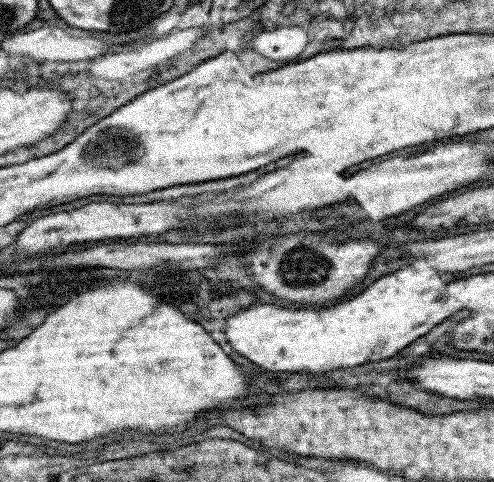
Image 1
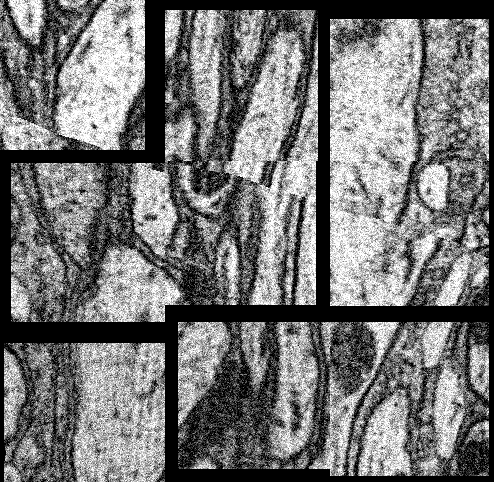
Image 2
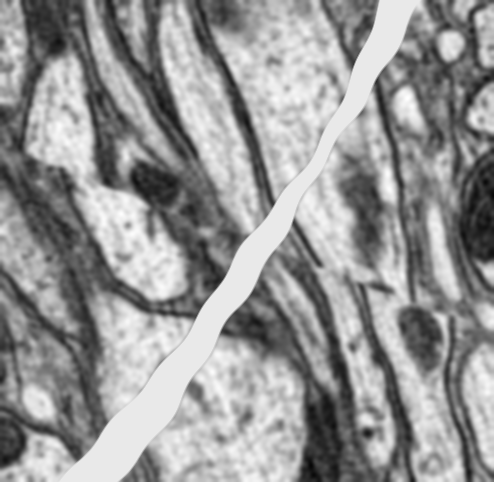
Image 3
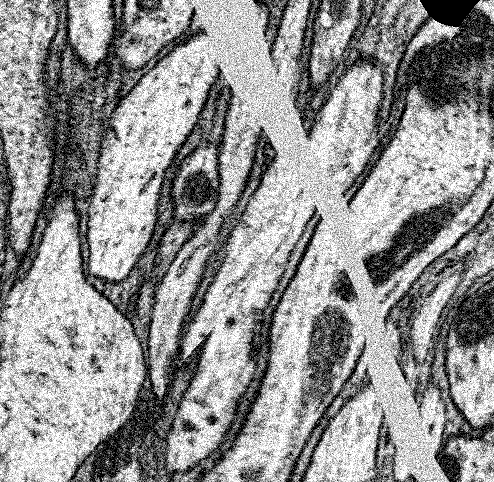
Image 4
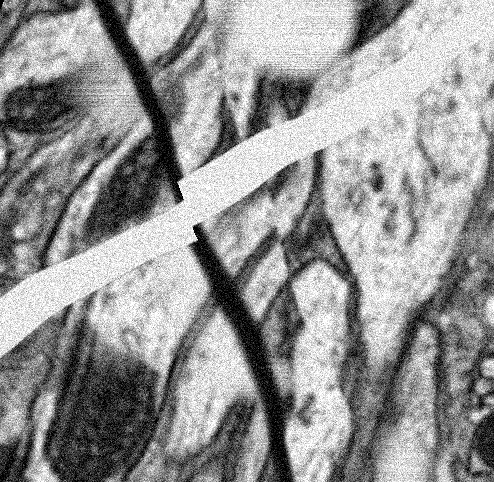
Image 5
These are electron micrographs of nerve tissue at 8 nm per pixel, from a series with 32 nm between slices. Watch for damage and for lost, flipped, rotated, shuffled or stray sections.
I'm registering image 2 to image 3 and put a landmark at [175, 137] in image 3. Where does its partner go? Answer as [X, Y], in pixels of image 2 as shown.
[221, 146]

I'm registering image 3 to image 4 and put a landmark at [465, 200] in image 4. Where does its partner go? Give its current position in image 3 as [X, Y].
[360, 135]

